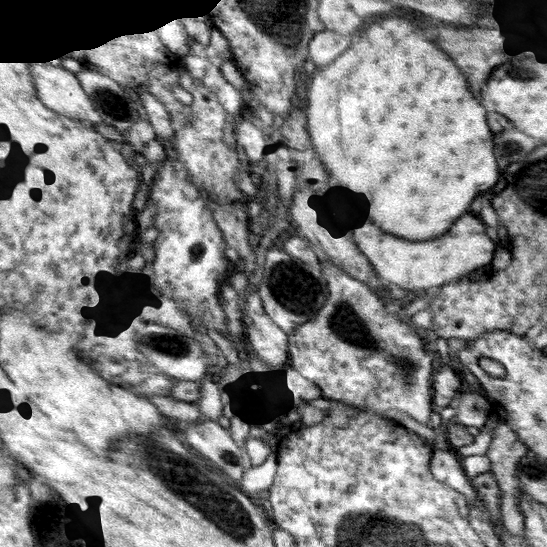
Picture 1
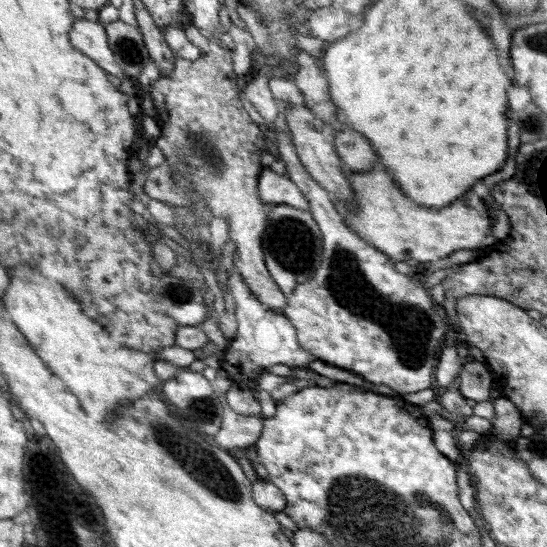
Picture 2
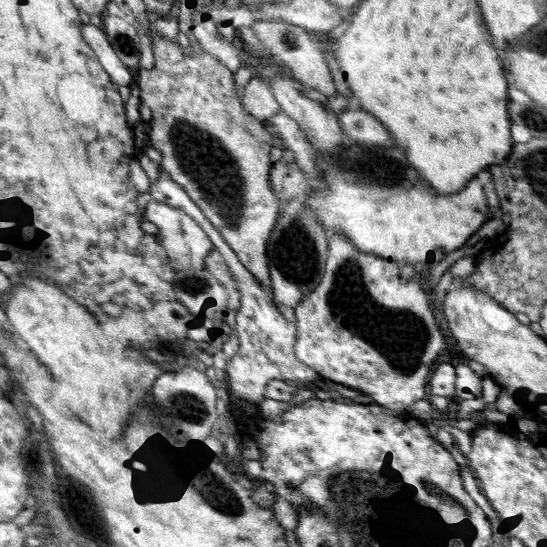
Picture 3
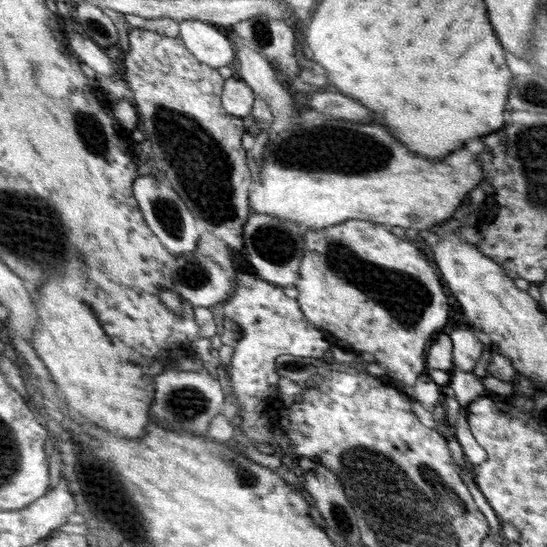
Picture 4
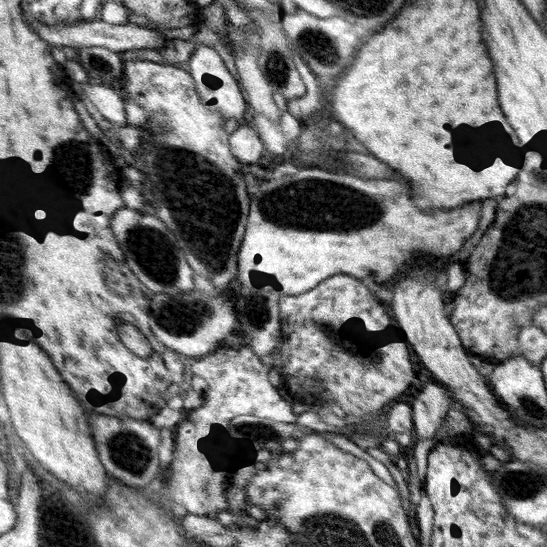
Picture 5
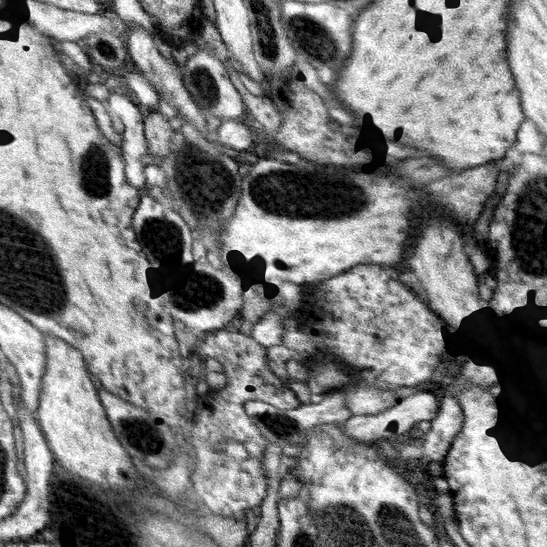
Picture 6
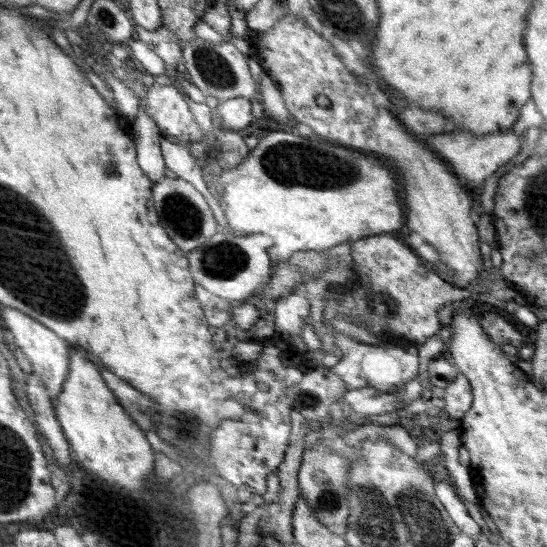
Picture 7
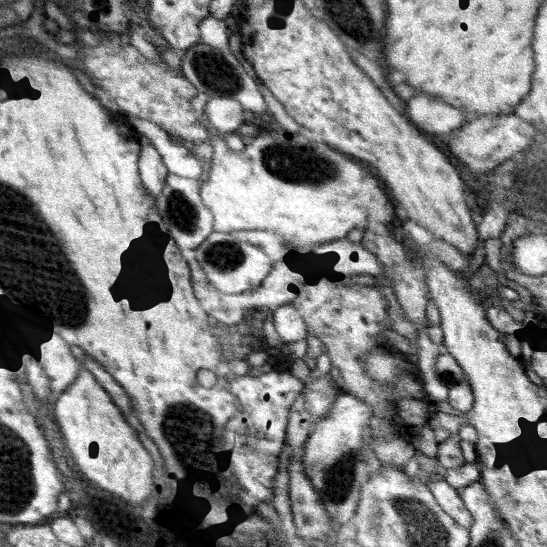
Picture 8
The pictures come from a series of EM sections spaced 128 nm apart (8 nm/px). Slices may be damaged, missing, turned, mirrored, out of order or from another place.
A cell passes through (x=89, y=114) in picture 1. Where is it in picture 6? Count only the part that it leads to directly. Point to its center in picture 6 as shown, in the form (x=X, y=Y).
(x=135, y=149)

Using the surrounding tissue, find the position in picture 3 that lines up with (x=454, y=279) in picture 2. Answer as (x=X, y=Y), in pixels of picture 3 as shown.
(x=449, y=287)

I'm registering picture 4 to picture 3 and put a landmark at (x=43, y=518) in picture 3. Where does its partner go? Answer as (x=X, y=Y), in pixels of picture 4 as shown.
(x=60, y=504)

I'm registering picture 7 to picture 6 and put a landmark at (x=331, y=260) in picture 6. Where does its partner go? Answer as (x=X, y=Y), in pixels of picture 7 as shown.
(x=345, y=233)

